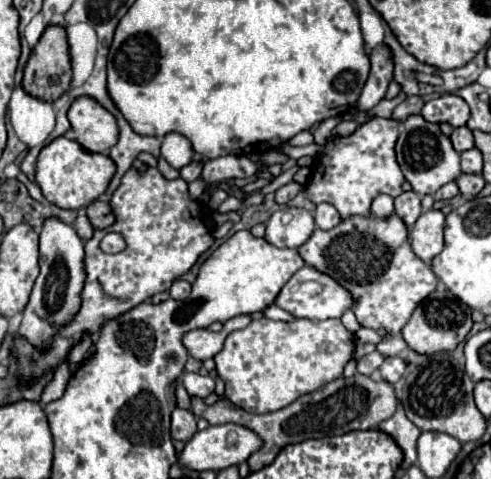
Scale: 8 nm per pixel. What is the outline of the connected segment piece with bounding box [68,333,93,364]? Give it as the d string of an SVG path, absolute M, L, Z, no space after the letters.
M84 333L81 341L71 349L68 355L69 361L72 363L81 363L84 360L84 355L88 351L91 345L93 345L93 335L90 333Z

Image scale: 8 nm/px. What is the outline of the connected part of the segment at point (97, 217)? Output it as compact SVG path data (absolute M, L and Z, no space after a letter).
M95 201L87 207L87 217L95 229L107 229L115 223L115 215L111 213L111 205L107 201Z

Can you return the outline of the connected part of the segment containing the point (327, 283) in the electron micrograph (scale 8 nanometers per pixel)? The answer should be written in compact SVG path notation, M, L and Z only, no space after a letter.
M309 265L301 267L281 289L281 293L275 299L275 305L285 309L287 313L295 317L305 317L305 319L331 319L331 317L341 317L347 309L351 309L353 299L337 281L333 281L325 273L317 273L317 269L309 269Z

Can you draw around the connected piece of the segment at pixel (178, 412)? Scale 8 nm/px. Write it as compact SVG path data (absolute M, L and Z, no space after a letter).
M175 409L171 415L171 437L179 441L189 441L197 433L195 415L189 409Z

